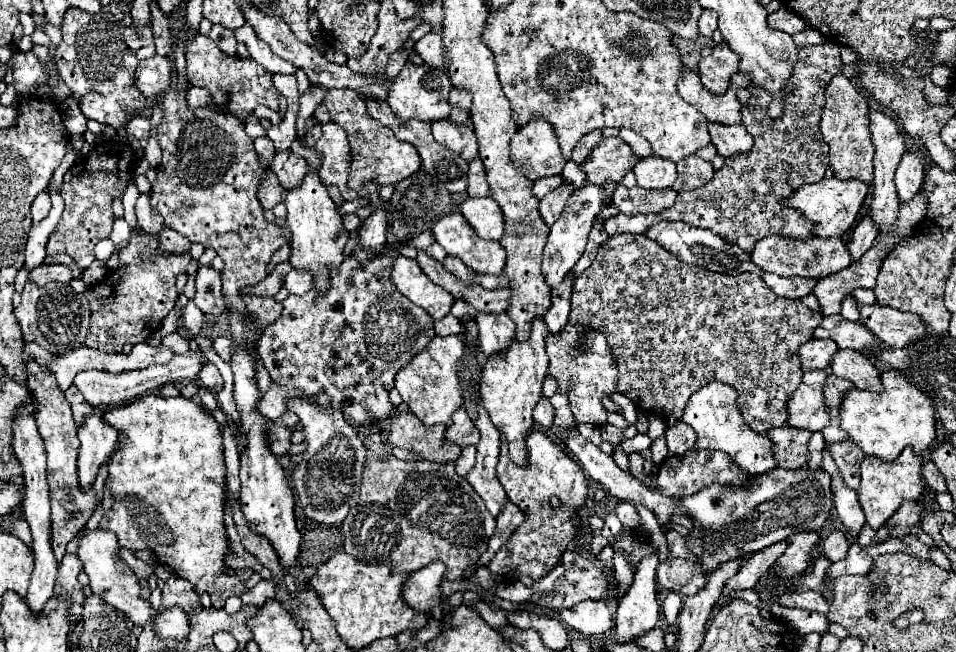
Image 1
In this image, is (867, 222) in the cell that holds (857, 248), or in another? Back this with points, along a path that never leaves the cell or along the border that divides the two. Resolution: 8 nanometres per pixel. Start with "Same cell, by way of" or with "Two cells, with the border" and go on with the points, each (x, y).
Same cell, by way of (859, 241)

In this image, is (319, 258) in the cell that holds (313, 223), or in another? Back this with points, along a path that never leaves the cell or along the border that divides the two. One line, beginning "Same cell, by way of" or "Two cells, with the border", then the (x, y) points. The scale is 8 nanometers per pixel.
Same cell, by way of (306, 252)

